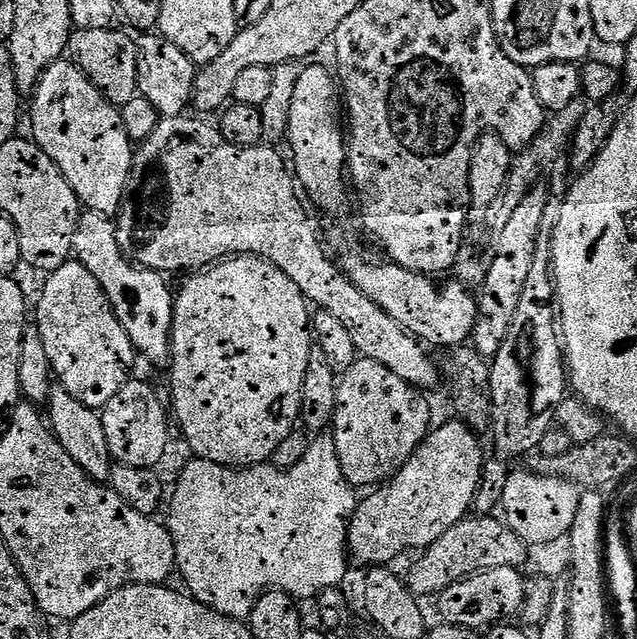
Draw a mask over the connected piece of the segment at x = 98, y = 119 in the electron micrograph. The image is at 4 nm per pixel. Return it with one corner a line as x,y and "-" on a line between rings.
59,59
42,73
32,94
34,102
30,105
30,129
33,141
42,148
44,155
56,163
56,167
68,179
72,191
78,196
79,206
91,213
102,213
108,218
117,214
124,183
128,183
130,168
134,162
135,146
128,131
124,131
119,106
114,105
102,92
83,75
77,65
66,59

